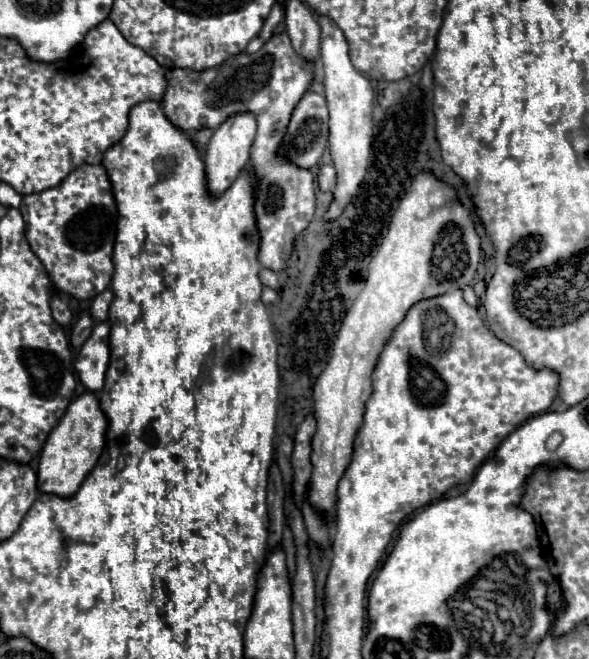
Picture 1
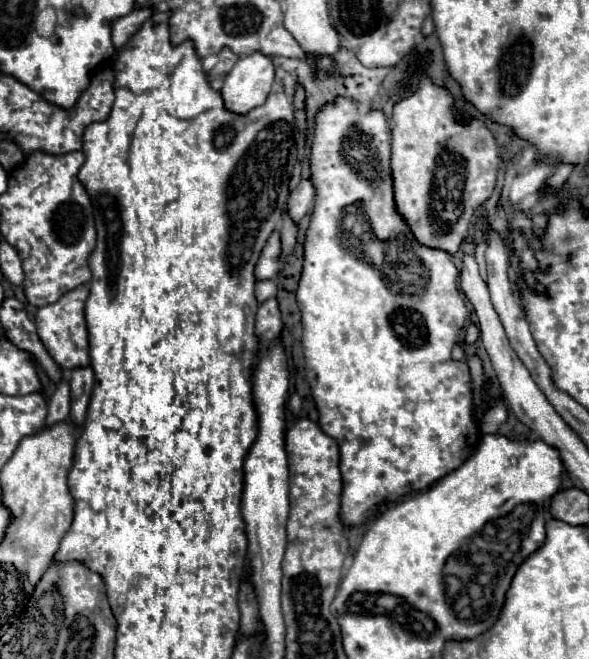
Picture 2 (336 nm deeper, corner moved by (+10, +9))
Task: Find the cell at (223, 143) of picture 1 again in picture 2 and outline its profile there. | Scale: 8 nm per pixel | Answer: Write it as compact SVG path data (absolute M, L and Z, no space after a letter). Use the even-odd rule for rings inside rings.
M261 53L241 57L227 73L221 97L225 109L237 115L247 115L253 107L265 103L273 83L273 63Z

